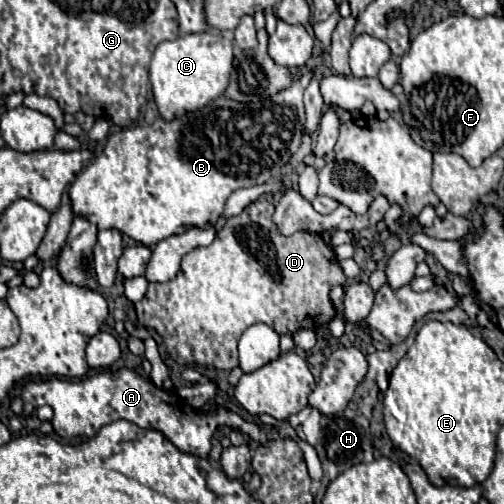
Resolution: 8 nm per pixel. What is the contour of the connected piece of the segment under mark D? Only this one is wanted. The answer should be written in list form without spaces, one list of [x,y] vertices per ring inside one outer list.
[[[261,198],[253,204],[249,204],[239,216],[233,216],[227,220],[227,224],[221,228],[221,232],[217,232],[217,238],[213,240],[213,244],[205,246],[205,248],[193,248],[193,252],[187,252],[181,260],[181,270],[179,274],[171,280],[171,282],[165,282],[165,284],[149,284],[149,290],[145,294],[145,298],[137,304],[137,324],[139,326],[145,326],[145,328],[153,328],[161,334],[165,346],[167,346],[167,352],[171,354],[171,358],[177,362],[177,364],[197,364],[201,368],[207,368],[207,370],[233,370],[237,366],[237,340],[241,338],[241,334],[257,324],[257,322],[265,322],[267,326],[271,326],[277,334],[293,334],[297,332],[299,328],[319,328],[319,326],[325,326],[331,322],[331,318],[335,316],[335,308],[331,304],[331,298],[329,298],[329,290],[333,286],[343,286],[347,278],[343,274],[343,270],[339,268],[337,264],[337,258],[335,258],[335,252],[323,242],[323,238],[319,234],[311,234],[311,232],[297,232],[293,236],[281,236],[277,232],[277,226],[273,224],[273,202]]]

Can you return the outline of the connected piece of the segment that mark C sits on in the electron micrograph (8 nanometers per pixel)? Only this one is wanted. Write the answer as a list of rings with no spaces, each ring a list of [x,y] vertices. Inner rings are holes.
[[[213,30],[185,34],[179,36],[177,40],[161,42],[153,52],[149,68],[153,98],[159,108],[159,114],[165,120],[173,120],[187,112],[207,106],[211,100],[225,92],[231,68],[233,68],[233,42]]]

